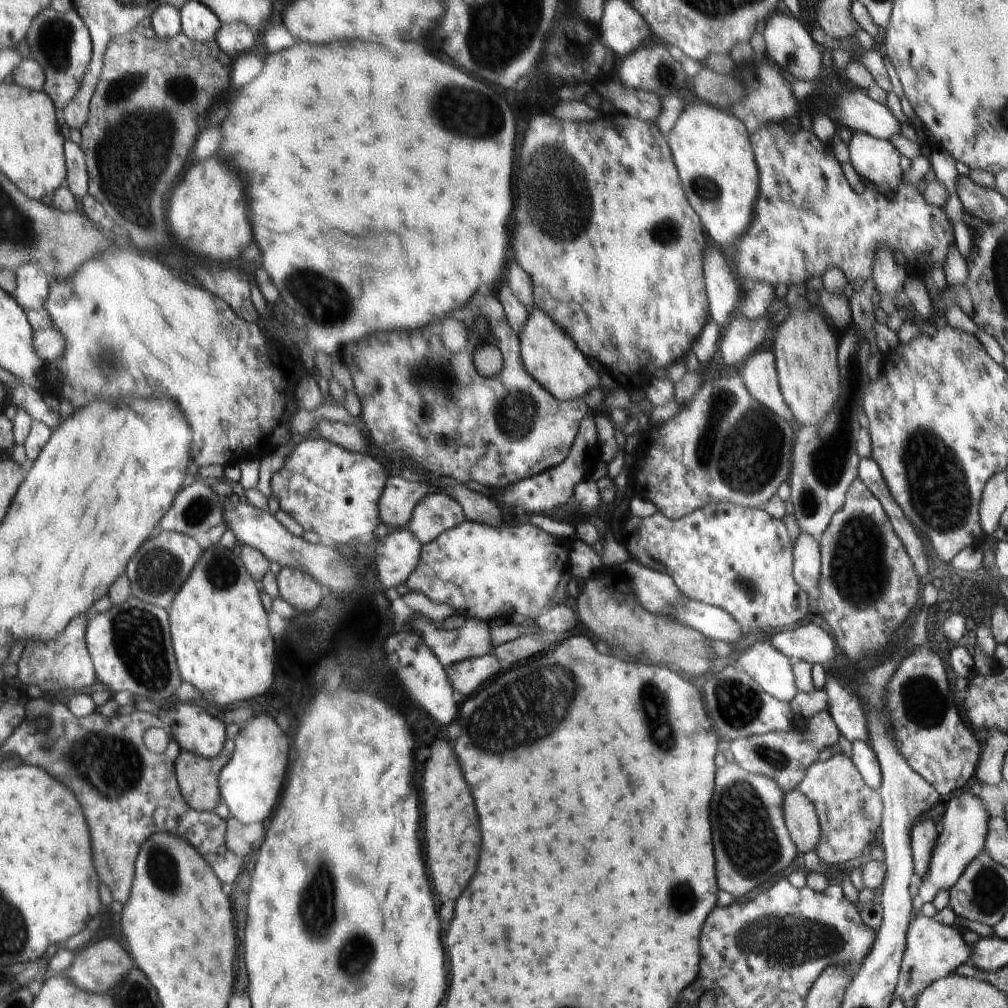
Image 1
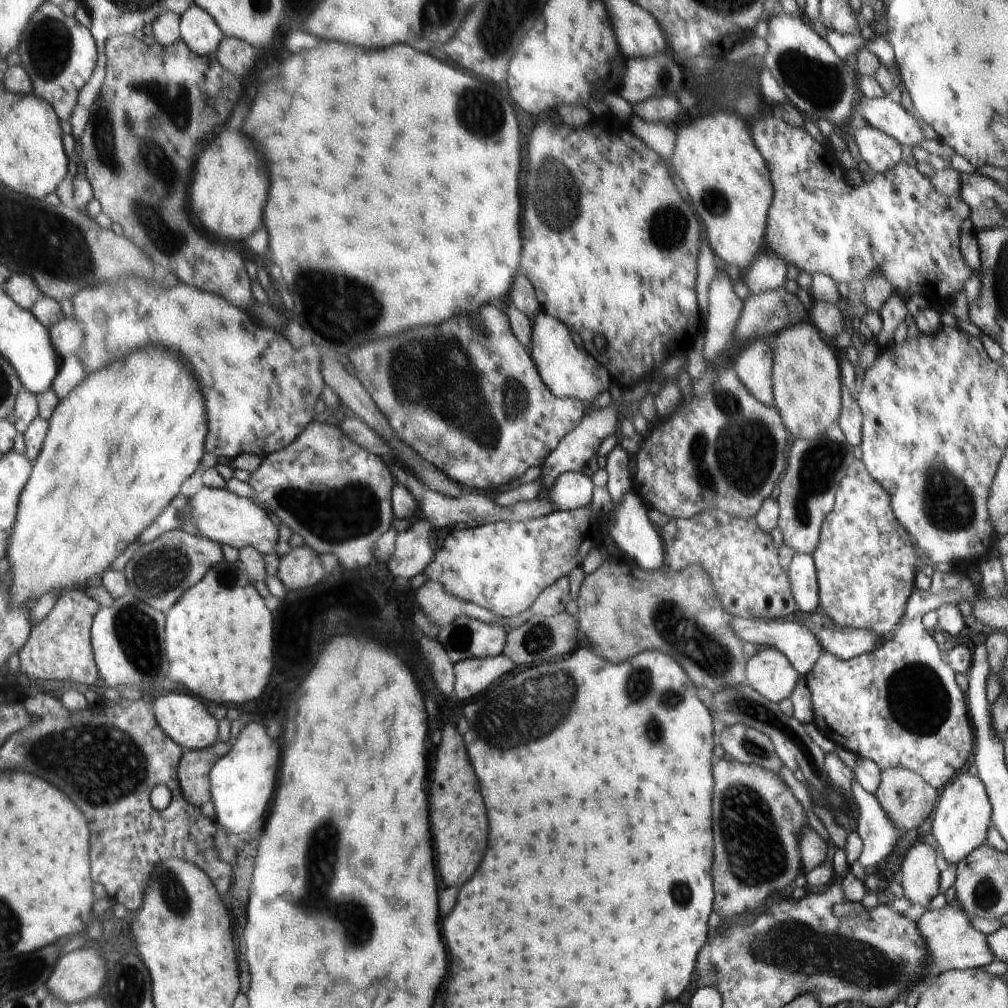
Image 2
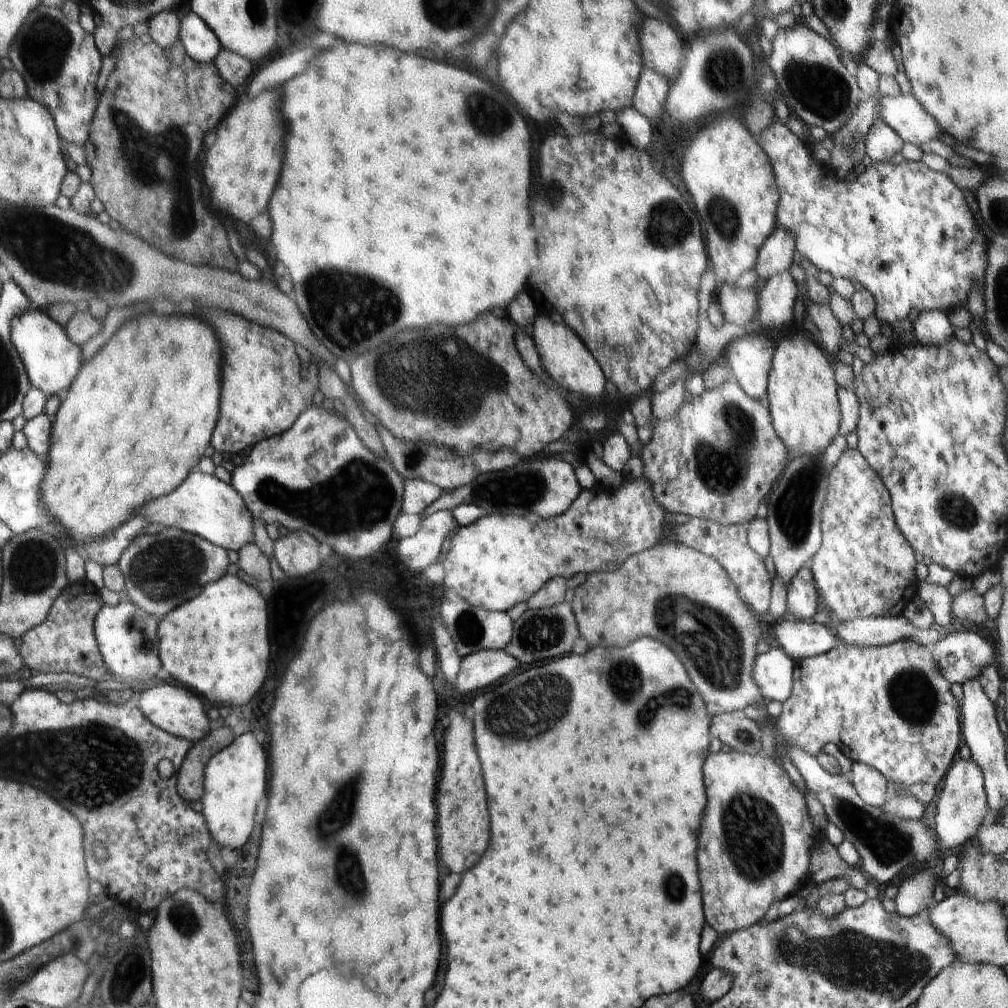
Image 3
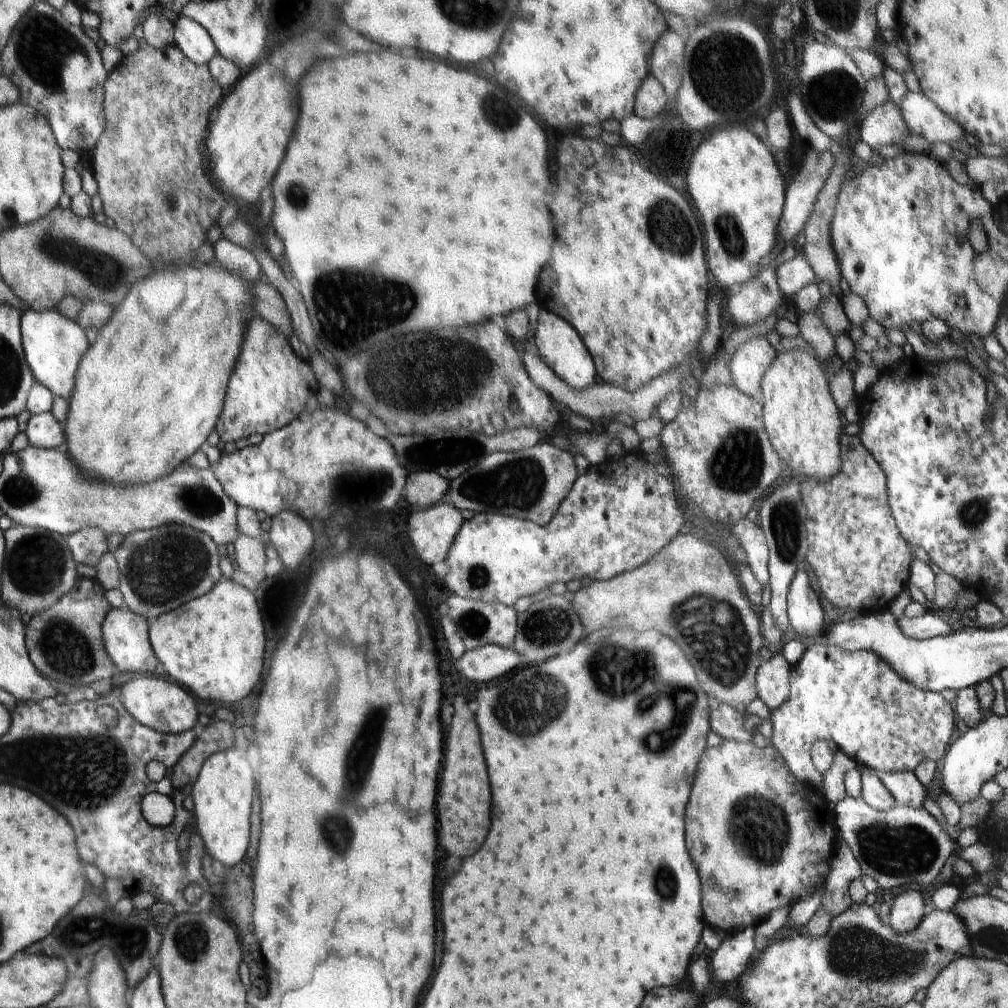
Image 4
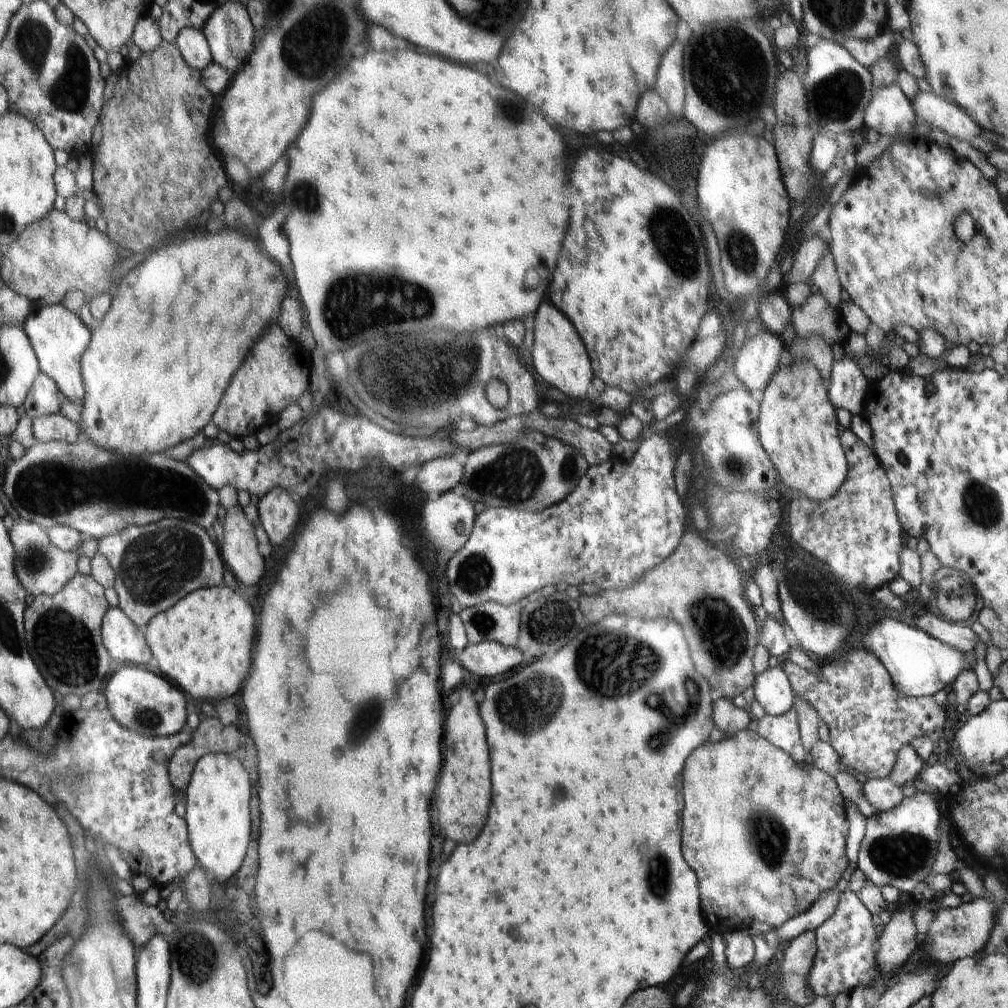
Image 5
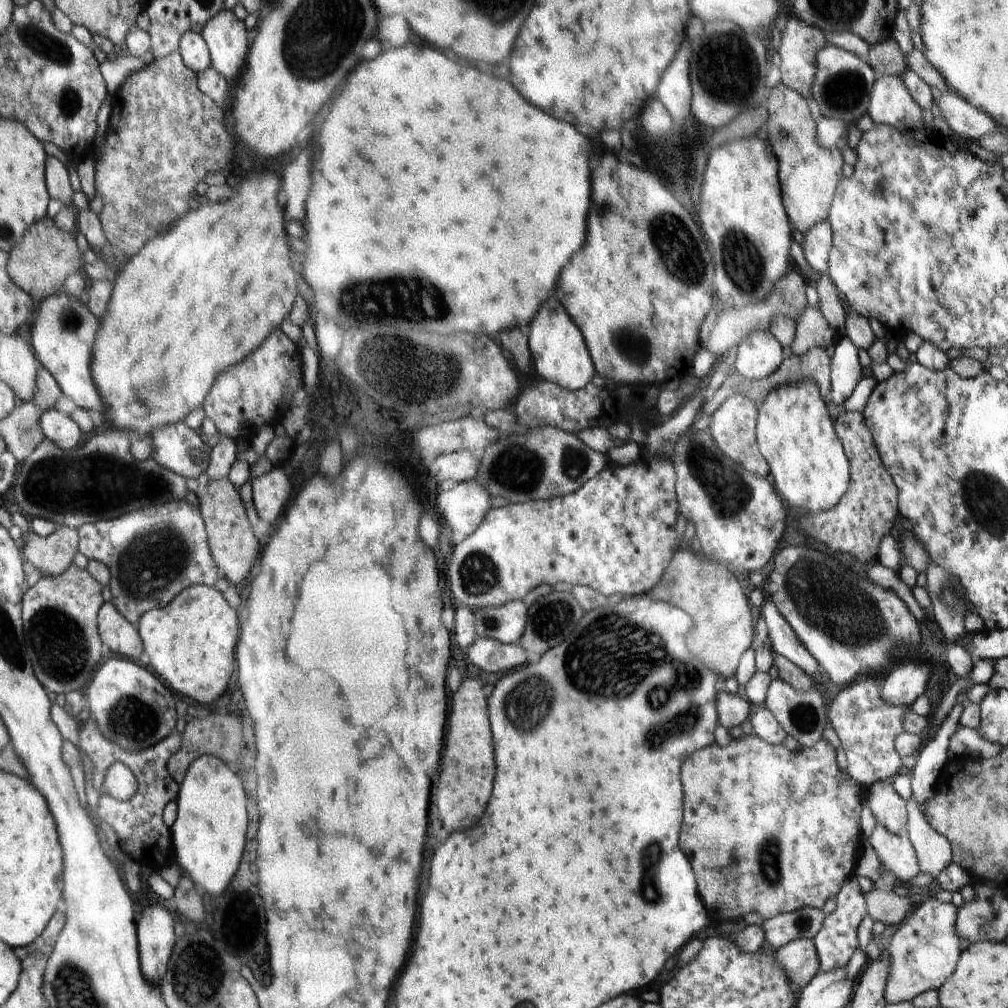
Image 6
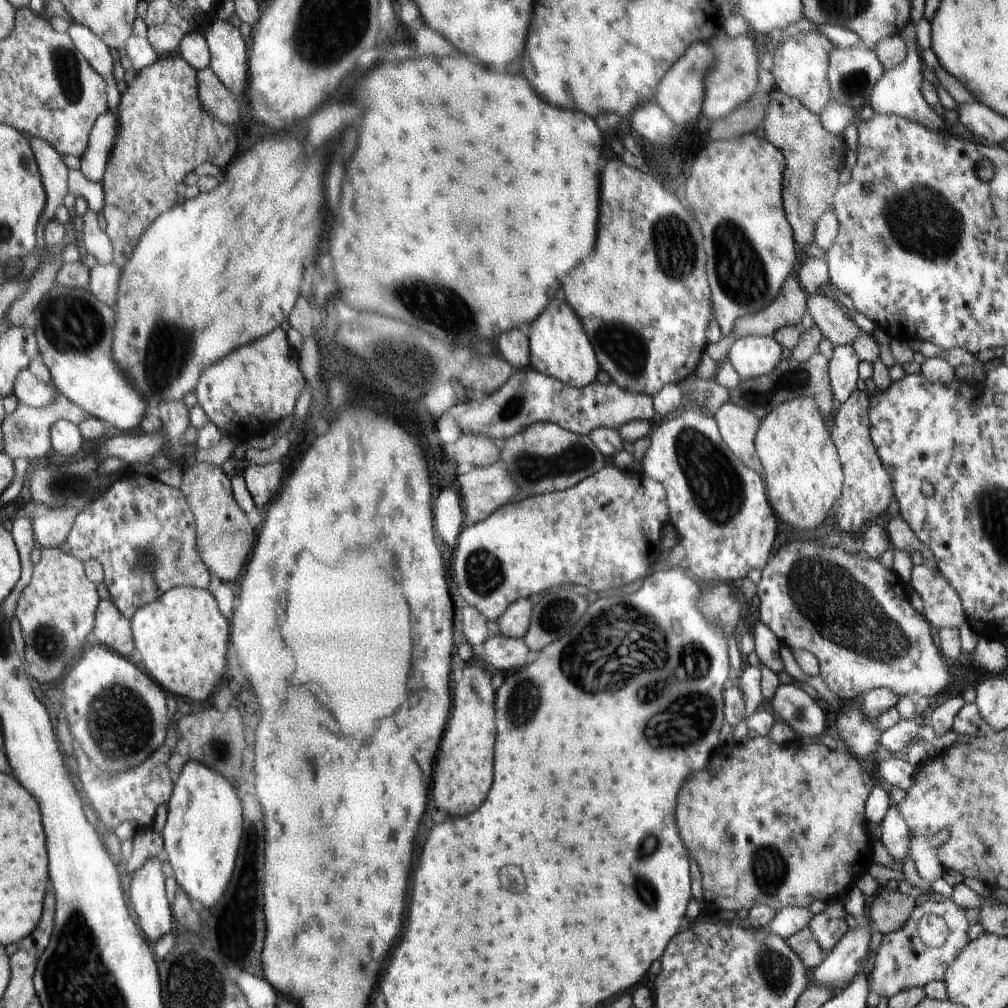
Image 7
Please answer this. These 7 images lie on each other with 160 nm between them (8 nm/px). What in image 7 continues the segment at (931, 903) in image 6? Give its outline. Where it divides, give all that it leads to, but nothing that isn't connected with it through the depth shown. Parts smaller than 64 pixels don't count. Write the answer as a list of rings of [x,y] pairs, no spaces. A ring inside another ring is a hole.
[[[932,898],[924,902],[924,904],[918,904],[912,910],[910,918],[908,918],[904,927],[900,928],[900,931],[896,930],[896,932],[883,936],[882,944],[877,950],[875,968],[869,982],[870,991],[872,990],[878,996],[886,996],[886,998],[890,999],[901,991],[910,988],[923,988],[928,982],[943,980],[950,962],[956,959],[956,956],[966,947],[970,940],[969,926],[970,924],[966,919],[966,910],[959,908],[951,899],[936,902]],[[924,914],[936,914],[936,916],[942,916],[946,920],[948,940],[946,940],[944,946],[930,948],[930,946],[921,944],[922,940],[918,938],[916,926],[918,926],[918,920]]]

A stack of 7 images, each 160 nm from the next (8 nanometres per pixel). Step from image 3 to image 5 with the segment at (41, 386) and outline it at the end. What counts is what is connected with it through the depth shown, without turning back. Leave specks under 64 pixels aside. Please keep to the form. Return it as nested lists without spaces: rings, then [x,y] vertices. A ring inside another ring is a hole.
[[[41,303],[32,310],[24,331],[34,348],[39,370],[54,380],[61,397],[83,403],[87,390],[83,382],[82,358],[91,343],[91,330],[87,324],[61,303]]]

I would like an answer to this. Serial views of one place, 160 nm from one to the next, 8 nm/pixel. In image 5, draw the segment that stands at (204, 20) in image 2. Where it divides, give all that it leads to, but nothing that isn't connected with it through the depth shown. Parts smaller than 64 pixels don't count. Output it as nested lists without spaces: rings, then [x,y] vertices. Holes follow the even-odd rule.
[[[185,28],[176,38],[176,46],[186,60],[188,66],[203,72],[214,61],[210,44],[200,29]]]

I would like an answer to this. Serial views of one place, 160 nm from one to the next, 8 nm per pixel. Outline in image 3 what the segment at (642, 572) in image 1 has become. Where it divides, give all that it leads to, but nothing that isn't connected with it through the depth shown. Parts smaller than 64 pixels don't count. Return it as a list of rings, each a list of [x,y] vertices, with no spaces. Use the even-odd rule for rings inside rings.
[[[788,615],[777,618],[774,636],[778,645],[794,661],[815,657],[829,651],[837,642],[834,626],[802,621]]]

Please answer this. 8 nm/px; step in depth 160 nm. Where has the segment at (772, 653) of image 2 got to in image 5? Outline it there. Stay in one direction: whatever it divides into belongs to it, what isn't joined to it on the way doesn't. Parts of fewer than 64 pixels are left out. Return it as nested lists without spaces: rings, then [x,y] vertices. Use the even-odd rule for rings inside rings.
[[[780,666],[768,668],[755,676],[754,695],[770,716],[782,716],[793,708],[794,690]]]

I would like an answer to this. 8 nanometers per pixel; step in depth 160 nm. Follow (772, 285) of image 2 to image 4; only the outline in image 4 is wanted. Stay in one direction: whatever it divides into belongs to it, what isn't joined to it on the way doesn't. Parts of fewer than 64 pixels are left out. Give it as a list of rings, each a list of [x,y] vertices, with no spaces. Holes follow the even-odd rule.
[[[806,150],[804,158],[798,162],[796,176],[790,180],[790,184],[787,185],[787,189],[785,190],[785,205],[782,218],[780,218],[779,225],[777,226],[777,240],[773,250],[775,256],[779,255],[787,244],[794,242],[796,236],[805,229],[818,193],[824,186],[834,163],[835,158],[829,150],[822,152]]]

